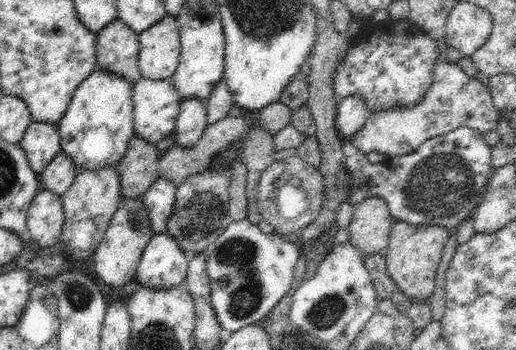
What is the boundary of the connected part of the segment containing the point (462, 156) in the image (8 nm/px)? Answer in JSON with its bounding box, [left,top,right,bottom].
[344,126,493,231]

